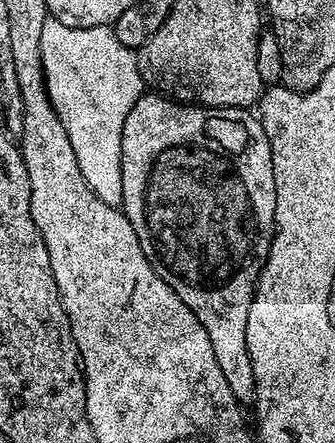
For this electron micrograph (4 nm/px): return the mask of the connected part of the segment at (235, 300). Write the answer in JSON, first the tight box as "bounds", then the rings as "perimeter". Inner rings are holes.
{"bounds":[120,93,276,405],"perimeter":[[[161,93],[139,95],[136,105],[132,105],[132,113],[128,113],[128,121],[124,123],[122,130],[120,210],[128,217],[132,229],[136,229],[136,237],[140,237],[140,249],[144,249],[144,257],[148,257],[154,272],[164,277],[164,281],[173,289],[176,297],[180,297],[180,301],[184,301],[184,305],[188,305],[188,309],[196,313],[200,325],[204,325],[208,333],[208,341],[212,341],[212,353],[216,353],[216,361],[220,361],[220,369],[224,373],[224,378],[228,380],[228,386],[232,389],[232,397],[236,397],[240,405],[253,404],[256,377],[252,373],[252,357],[248,357],[246,344],[248,309],[252,309],[254,290],[258,287],[258,278],[262,267],[266,264],[270,243],[274,240],[274,218],[276,217],[276,177],[272,165],[272,149],[268,145],[268,137],[262,128],[261,118],[241,107],[199,107],[177,102]]]}

